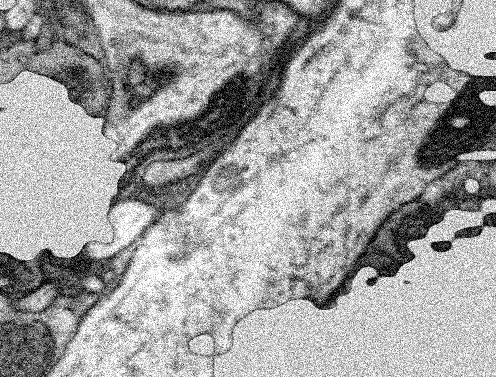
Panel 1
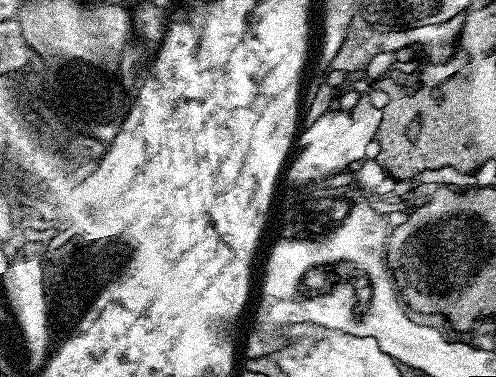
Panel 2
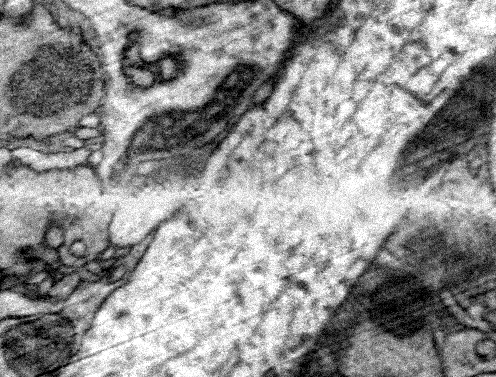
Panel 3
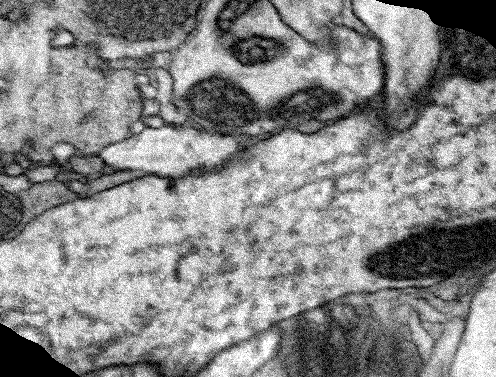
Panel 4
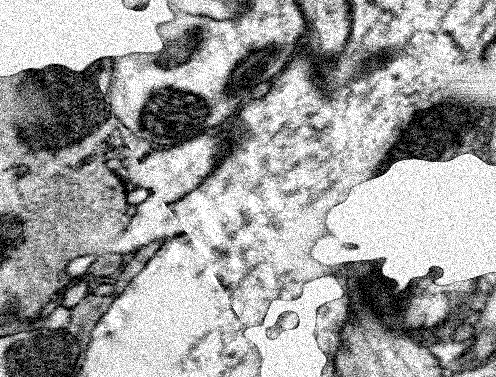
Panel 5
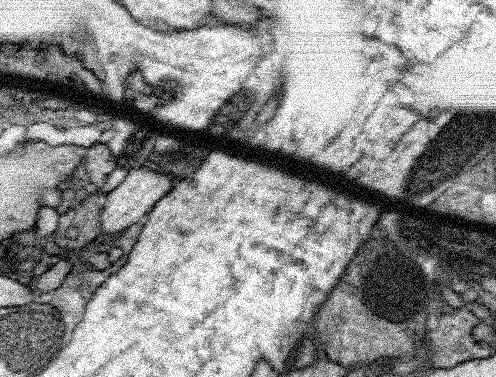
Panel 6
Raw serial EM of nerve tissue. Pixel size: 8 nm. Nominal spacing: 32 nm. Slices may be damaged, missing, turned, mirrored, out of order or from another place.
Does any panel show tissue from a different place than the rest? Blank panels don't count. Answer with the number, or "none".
none

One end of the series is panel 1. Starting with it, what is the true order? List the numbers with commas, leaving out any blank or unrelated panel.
1, 6, 3, 2, 4, 5

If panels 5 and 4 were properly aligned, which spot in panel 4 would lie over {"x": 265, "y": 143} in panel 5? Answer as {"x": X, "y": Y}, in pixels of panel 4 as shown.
{"x": 285, "y": 175}

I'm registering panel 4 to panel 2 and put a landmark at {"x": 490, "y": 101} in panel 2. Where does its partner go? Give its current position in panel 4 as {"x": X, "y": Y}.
{"x": 11, "y": 91}

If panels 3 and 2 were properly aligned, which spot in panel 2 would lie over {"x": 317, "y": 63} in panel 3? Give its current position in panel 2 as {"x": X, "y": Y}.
{"x": 214, "y": 312}

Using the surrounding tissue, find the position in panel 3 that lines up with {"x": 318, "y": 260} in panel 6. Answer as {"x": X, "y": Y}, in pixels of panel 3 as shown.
{"x": 322, "y": 283}

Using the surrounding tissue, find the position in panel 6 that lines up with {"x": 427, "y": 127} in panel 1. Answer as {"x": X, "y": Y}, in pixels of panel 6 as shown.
{"x": 417, "y": 152}

